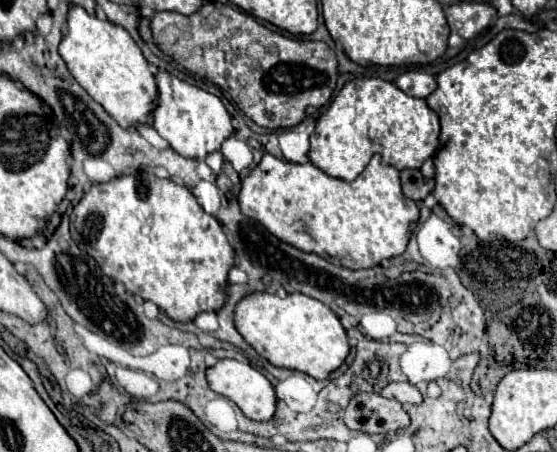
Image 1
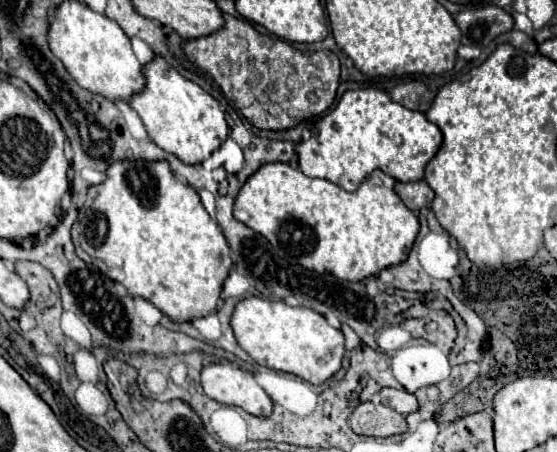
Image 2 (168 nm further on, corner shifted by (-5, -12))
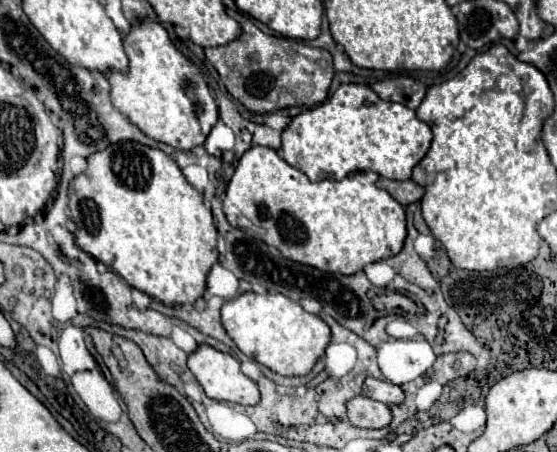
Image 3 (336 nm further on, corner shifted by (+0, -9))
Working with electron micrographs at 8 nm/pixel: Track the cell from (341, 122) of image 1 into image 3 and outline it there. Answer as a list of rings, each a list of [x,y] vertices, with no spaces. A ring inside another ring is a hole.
[[[340,85],[336,93],[312,107],[300,113],[292,119],[292,123],[282,131],[282,157],[288,165],[302,171],[310,181],[340,181],[352,171],[374,171],[386,179],[410,179],[414,165],[426,155],[430,149],[432,131],[430,127],[416,117],[414,109],[408,109],[394,101],[384,101],[376,95],[376,91],[368,85]]]

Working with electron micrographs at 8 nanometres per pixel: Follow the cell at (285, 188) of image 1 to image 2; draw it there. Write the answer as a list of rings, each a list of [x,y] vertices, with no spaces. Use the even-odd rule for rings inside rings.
[[[283,162],[261,164],[241,186],[233,216],[265,236],[275,252],[313,272],[327,272],[341,280],[359,282],[379,270],[401,264],[417,238],[419,220],[393,190],[395,180],[381,170],[369,174],[355,192],[309,178]]]

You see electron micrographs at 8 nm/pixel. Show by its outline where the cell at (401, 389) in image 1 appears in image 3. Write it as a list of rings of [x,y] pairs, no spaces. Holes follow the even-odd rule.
[[[368,377],[364,381],[364,395],[370,399],[376,399],[376,401],[382,401],[388,407],[400,405],[404,401],[404,391],[398,385],[388,383],[388,381],[380,381],[374,377]]]

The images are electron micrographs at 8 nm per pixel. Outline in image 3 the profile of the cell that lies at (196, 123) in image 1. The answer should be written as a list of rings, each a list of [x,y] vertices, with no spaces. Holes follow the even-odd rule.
[[[140,21],[140,25],[132,25],[130,33],[124,37],[124,51],[130,59],[128,75],[112,73],[108,81],[112,85],[112,103],[120,113],[124,113],[142,133],[150,139],[166,143],[180,151],[190,151],[198,145],[204,145],[208,133],[218,121],[218,107],[208,91],[208,85],[196,65],[192,65],[170,41],[166,29],[154,21]]]

